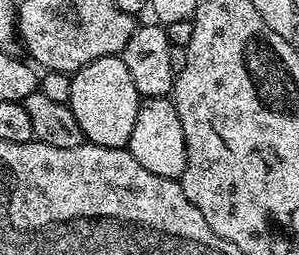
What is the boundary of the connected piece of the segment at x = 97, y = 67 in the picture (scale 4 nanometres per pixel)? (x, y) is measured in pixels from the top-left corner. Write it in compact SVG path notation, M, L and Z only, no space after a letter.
M121 56L92 60L92 64L74 71L72 75L72 96L68 104L72 108L72 116L76 116L76 121L80 124L83 139L91 146L125 147L132 136L132 128L136 125L139 101L136 84L132 84L132 76Z

